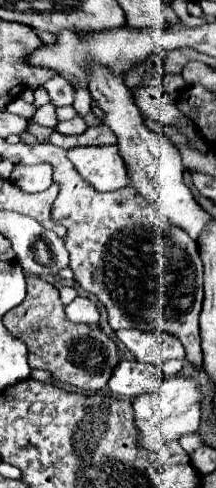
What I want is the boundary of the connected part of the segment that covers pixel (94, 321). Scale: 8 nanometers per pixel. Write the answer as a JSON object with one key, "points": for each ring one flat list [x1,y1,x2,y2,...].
{"points":[[75,297,65,307,67,319,73,323,85,323,85,325,99,325,99,309,89,297]]}

